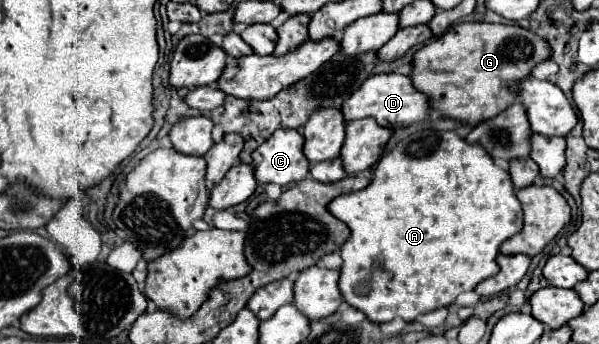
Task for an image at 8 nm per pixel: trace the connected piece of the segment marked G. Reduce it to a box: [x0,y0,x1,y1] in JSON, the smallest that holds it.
[410,23,550,127]

